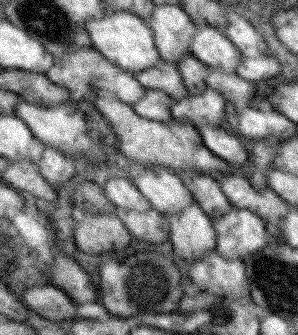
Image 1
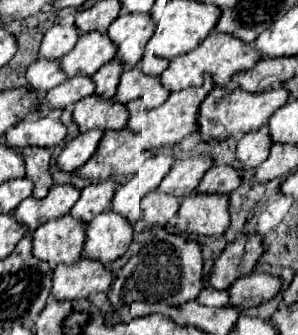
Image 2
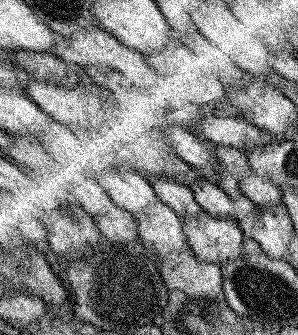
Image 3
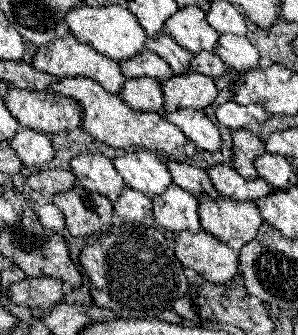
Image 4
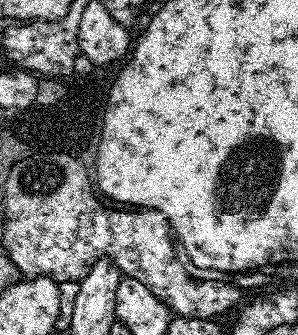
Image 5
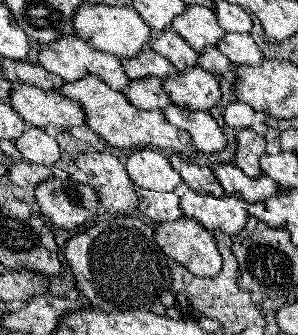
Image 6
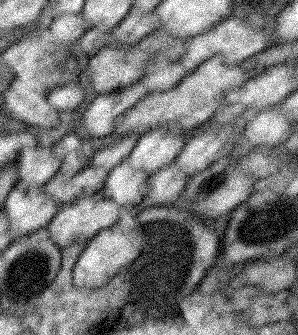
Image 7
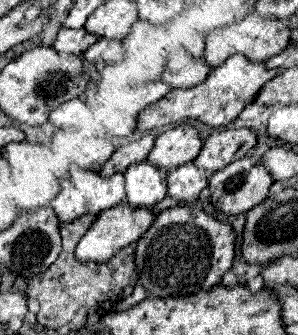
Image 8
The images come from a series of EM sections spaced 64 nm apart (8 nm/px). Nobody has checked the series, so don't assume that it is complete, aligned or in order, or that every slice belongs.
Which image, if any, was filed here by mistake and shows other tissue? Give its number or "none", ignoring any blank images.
5

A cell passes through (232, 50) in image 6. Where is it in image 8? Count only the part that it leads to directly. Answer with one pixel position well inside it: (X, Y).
(68, 41)

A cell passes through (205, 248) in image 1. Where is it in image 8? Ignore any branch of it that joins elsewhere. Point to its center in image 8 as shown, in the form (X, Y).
(146, 187)

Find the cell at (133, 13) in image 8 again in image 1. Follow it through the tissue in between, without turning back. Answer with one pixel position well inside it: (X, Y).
(211, 46)

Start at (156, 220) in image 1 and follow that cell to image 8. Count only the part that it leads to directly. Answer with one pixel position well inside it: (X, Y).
(185, 184)

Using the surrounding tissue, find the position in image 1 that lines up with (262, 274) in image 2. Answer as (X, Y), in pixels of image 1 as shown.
(37, 285)

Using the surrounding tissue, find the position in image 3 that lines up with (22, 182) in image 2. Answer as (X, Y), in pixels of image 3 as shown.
(254, 184)

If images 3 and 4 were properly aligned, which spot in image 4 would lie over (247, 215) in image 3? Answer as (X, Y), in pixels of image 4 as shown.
(266, 202)

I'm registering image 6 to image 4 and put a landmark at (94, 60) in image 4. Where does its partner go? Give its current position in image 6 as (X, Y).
(105, 64)

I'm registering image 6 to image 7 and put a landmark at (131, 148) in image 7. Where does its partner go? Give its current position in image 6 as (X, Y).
(169, 162)

